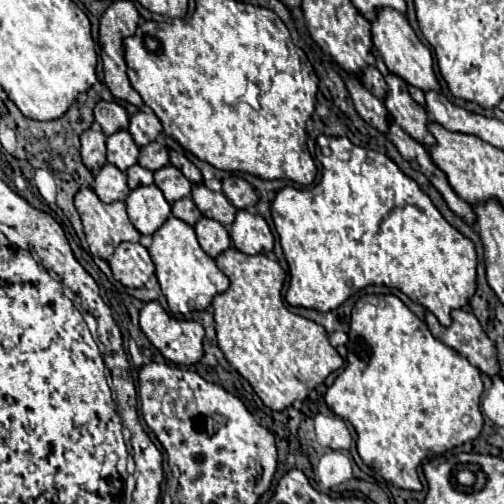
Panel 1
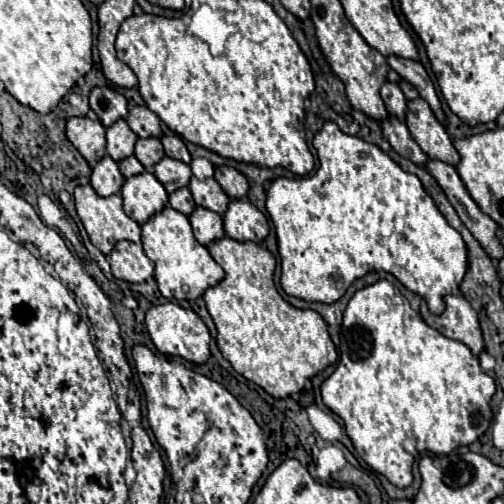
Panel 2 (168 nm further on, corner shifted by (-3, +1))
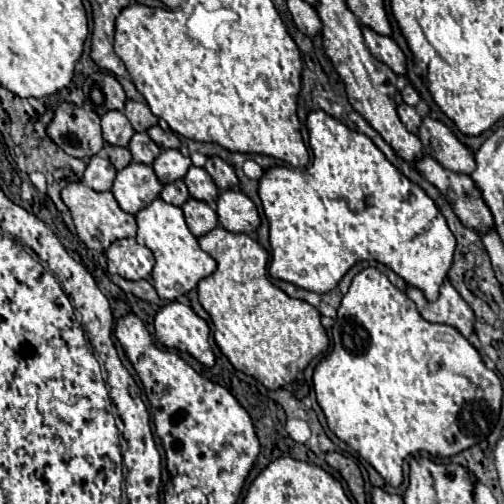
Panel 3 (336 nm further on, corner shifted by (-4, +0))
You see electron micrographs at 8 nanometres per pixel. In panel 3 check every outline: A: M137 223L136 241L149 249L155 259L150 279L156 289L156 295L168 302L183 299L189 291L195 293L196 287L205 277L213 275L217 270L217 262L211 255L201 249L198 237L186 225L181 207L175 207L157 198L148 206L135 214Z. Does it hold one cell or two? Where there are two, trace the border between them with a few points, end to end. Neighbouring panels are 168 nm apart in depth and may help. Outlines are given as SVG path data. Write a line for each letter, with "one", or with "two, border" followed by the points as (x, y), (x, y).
A: one

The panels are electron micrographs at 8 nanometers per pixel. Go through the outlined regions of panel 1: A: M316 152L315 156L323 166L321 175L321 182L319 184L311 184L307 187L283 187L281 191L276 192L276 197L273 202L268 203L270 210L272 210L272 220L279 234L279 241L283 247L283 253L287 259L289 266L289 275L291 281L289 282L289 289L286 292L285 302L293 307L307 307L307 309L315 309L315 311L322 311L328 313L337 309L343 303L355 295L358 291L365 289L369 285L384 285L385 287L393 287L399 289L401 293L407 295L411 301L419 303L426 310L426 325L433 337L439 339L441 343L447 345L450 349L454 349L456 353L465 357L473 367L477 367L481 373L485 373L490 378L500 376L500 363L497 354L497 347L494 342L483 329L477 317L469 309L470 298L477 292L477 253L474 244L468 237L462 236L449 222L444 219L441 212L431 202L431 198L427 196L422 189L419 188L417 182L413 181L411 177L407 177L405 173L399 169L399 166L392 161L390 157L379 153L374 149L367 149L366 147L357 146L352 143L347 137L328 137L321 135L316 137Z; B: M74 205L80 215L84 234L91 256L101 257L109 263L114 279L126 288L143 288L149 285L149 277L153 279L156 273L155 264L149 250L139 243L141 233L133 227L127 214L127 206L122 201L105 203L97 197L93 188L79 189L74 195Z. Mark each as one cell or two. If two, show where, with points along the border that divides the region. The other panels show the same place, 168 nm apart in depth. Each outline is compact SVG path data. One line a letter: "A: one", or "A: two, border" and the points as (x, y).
A: two, border (468, 309), (454, 310), (447, 325), (443, 325), (429, 311), (426, 312)
B: two, border (138, 242), (123, 241), (105, 259)

